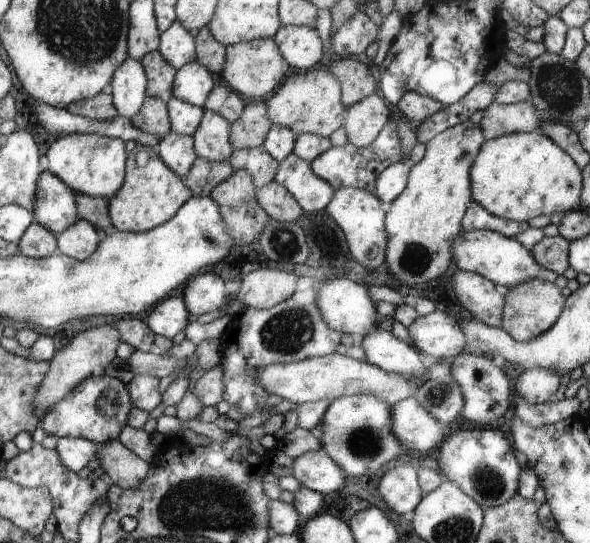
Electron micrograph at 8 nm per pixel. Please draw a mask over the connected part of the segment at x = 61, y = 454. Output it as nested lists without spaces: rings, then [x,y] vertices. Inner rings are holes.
[[[60,437],[54,450],[63,466],[77,473],[95,458],[96,449],[97,444],[84,437]]]

